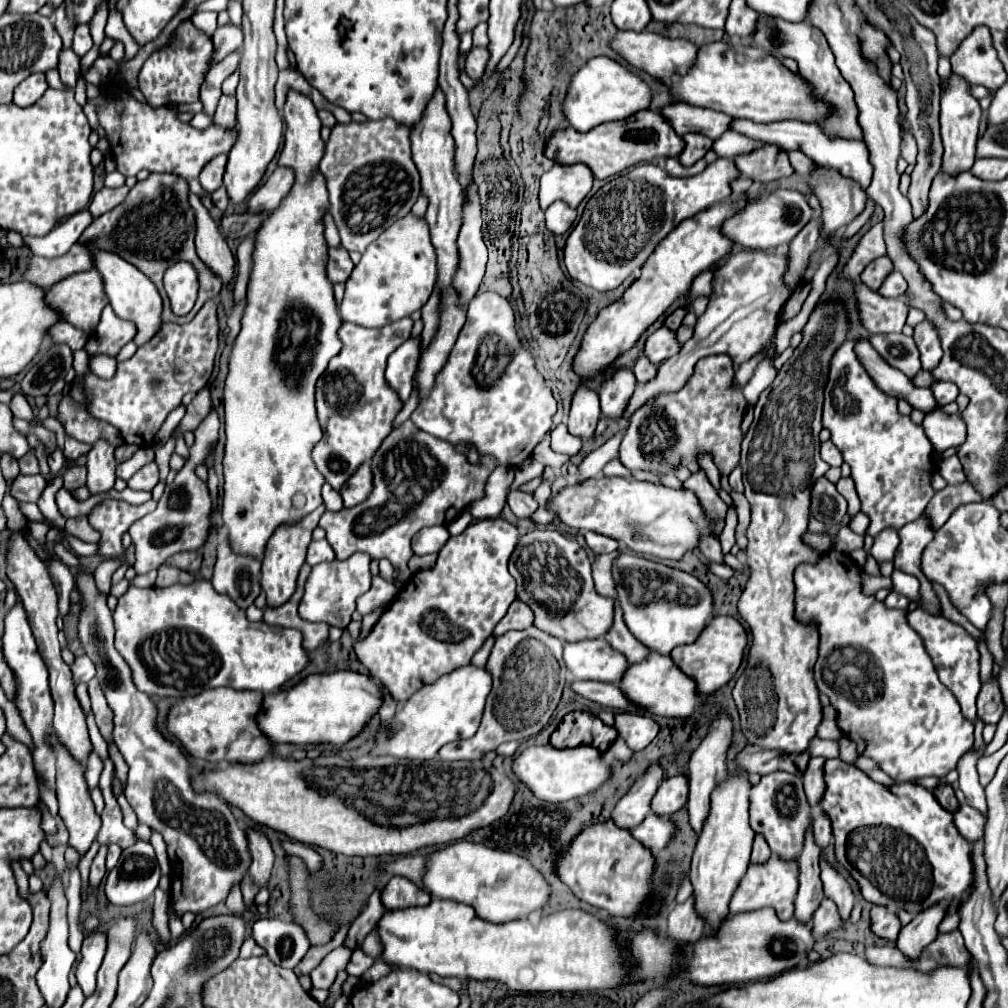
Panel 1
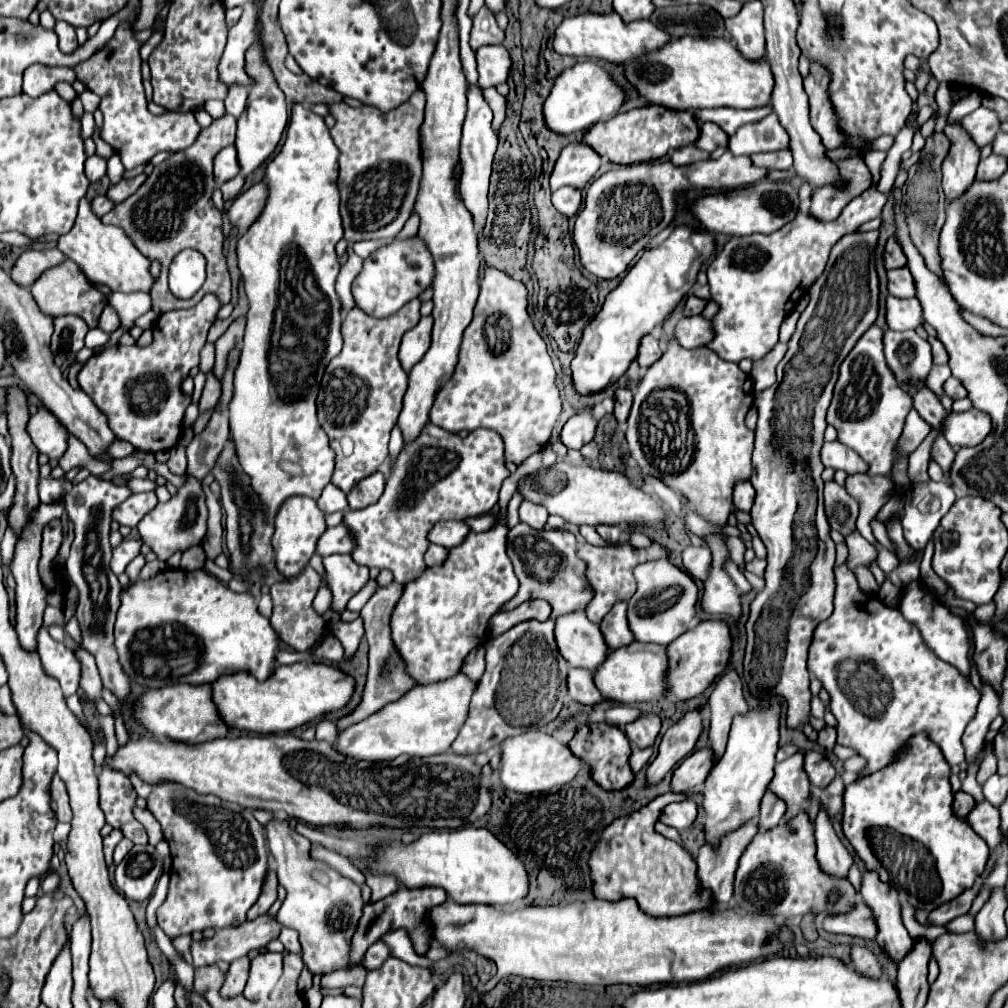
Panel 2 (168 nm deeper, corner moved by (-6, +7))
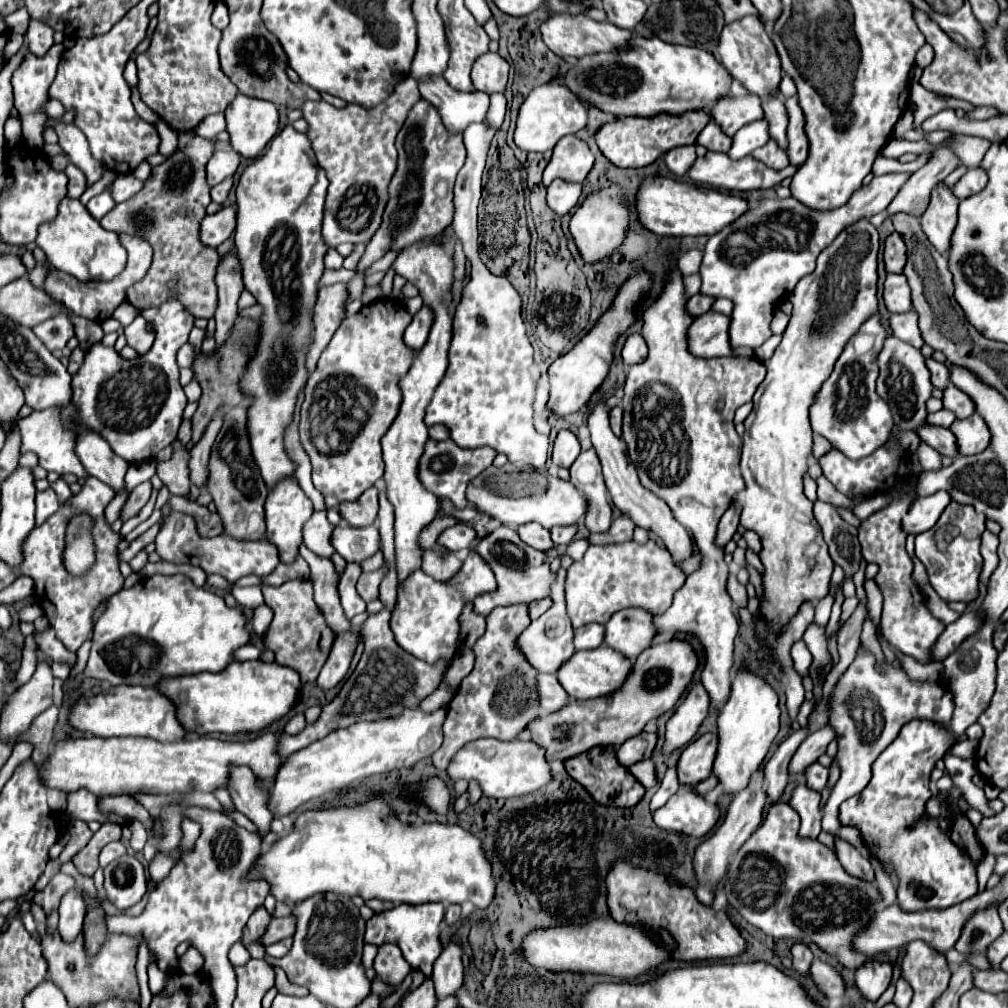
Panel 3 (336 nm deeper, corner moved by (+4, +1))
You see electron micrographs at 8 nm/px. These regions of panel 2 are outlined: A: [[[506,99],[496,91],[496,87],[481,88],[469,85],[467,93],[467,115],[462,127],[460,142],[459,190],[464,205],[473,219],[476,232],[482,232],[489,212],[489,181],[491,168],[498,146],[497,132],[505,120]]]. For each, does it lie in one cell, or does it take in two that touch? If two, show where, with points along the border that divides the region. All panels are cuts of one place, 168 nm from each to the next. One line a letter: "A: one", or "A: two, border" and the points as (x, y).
A: two, border (481, 88), (482, 98), (489, 105), (492, 113), (491, 128), (496, 133)

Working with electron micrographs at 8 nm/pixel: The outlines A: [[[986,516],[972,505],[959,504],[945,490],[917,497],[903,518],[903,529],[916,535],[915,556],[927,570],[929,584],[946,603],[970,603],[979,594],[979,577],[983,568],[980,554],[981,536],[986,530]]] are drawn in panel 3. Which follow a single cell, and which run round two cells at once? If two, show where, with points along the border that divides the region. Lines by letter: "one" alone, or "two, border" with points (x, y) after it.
A: two, border (951, 500), (935, 522), (929, 528), (916, 535)

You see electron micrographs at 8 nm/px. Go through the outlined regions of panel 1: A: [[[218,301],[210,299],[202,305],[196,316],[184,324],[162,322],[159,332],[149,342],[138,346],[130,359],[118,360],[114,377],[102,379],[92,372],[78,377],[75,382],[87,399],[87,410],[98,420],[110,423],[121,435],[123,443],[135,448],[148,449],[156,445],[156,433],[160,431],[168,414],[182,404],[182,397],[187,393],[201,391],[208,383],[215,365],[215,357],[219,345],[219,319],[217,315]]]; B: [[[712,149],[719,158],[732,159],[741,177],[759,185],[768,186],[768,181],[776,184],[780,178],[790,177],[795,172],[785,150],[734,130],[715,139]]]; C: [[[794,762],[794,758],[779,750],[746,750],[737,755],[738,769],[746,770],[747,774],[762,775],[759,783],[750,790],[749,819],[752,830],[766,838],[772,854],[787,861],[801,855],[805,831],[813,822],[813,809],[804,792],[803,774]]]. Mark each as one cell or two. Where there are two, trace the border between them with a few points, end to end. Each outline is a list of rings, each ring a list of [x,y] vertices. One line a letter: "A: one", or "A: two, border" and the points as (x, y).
A: one
B: two, border (768, 144), (756, 147), (744, 154), (739, 154), (733, 160)
C: two, border (762, 776), (775, 770), (786, 770), (801, 778)

